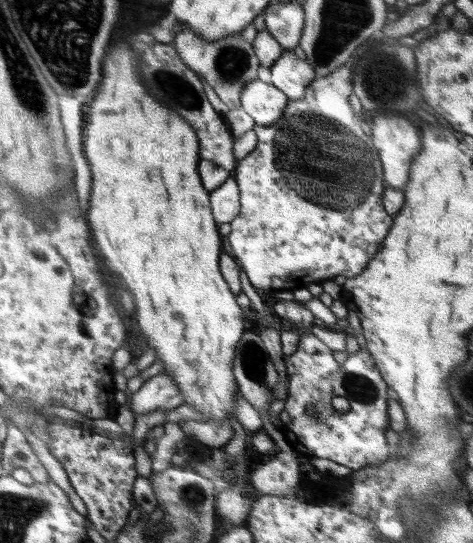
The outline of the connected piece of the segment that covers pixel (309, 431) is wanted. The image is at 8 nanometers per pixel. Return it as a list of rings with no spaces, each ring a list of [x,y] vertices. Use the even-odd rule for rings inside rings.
[[[304,332],[296,352],[284,358],[289,379],[284,410],[292,419],[282,427],[286,442],[297,454],[309,459],[328,458],[353,470],[381,464],[391,457],[386,440],[390,388],[368,350],[350,353],[342,364],[334,359],[332,352],[312,332]],[[334,396],[346,398],[350,403],[349,410],[344,413],[336,411],[332,407]],[[310,406],[318,413],[317,423],[304,419],[304,412]]]

